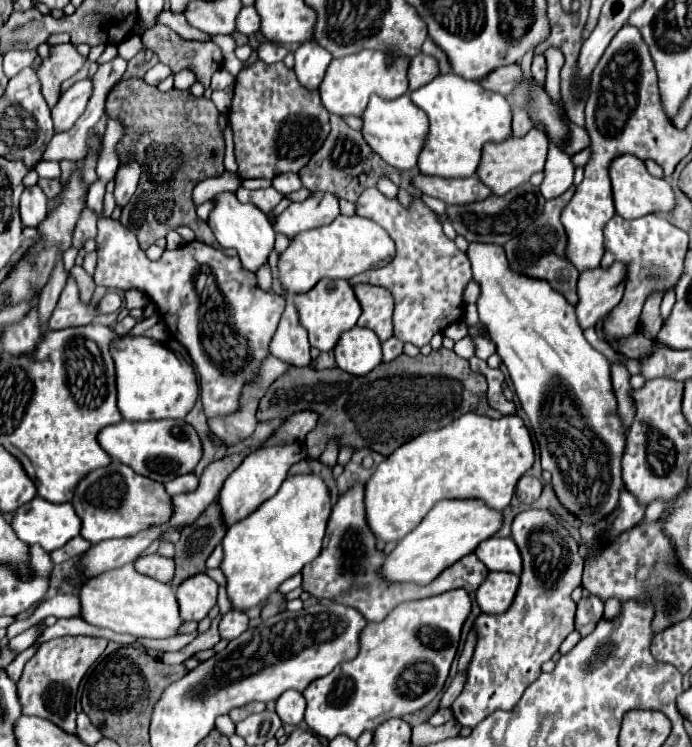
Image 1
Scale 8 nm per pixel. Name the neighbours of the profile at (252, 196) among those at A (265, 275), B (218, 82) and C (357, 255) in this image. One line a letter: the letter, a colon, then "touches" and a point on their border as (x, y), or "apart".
A: apart
B: apart
C: apart

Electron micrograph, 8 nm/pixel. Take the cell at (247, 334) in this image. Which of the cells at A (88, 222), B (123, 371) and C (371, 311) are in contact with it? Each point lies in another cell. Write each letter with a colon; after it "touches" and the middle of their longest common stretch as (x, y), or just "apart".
A: touches (96, 219)
B: touches (198, 379)
C: apart

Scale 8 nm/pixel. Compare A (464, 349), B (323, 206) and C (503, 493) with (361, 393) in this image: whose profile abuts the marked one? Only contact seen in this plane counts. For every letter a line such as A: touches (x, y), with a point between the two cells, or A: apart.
A: touches (459, 355)
B: apart
C: touches (444, 427)

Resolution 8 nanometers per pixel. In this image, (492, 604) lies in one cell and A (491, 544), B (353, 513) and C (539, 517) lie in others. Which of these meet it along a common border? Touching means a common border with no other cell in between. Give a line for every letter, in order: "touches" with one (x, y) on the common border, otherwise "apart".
A: touches (504, 571)
B: touches (482, 581)
C: touches (511, 602)

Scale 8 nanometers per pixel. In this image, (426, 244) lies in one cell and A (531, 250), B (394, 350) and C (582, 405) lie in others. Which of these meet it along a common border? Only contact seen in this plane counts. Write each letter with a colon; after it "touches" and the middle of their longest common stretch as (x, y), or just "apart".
A: apart
B: touches (399, 339)
C: touches (470, 266)

